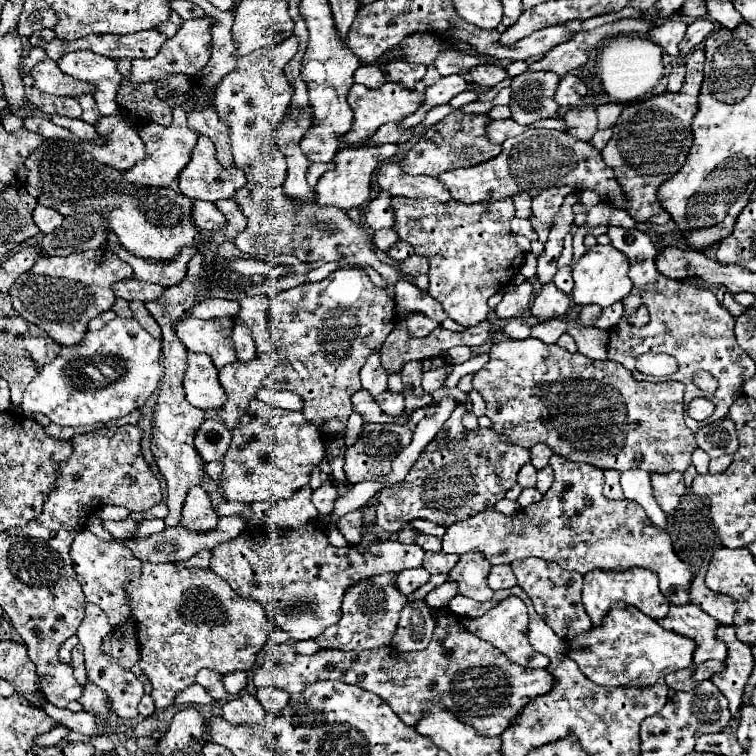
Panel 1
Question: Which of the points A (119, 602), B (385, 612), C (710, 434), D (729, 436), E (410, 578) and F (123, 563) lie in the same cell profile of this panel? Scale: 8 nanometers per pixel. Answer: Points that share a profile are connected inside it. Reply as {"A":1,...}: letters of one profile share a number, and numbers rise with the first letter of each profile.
{"A":1,"B":2,"C":3,"D":3,"E":4,"F":1}

